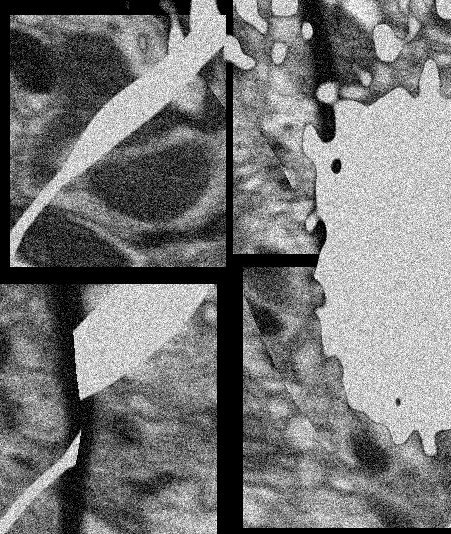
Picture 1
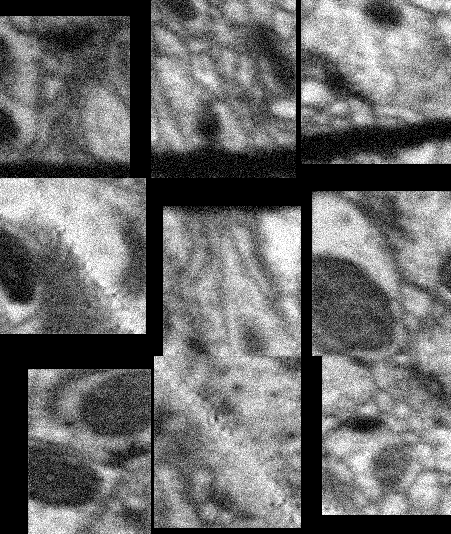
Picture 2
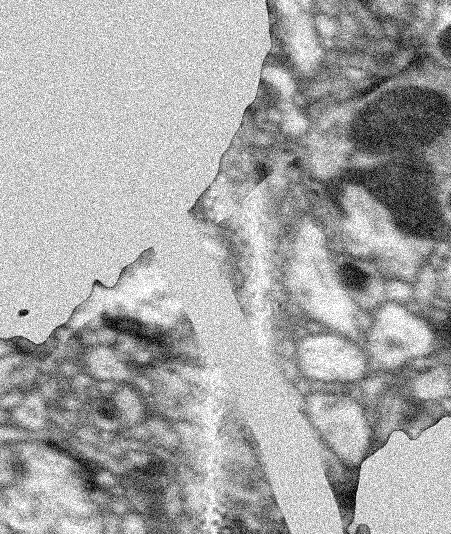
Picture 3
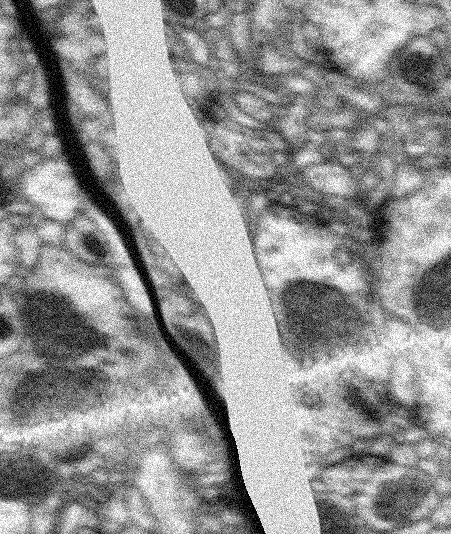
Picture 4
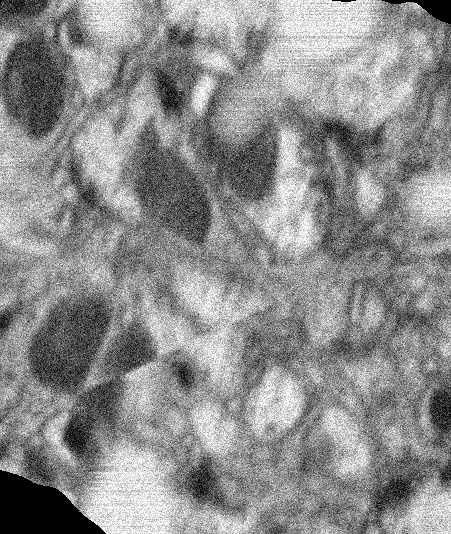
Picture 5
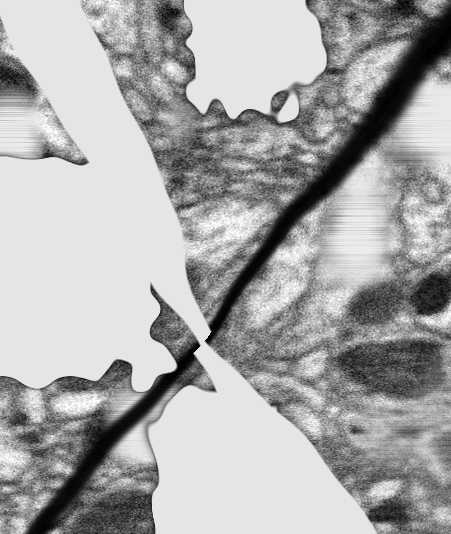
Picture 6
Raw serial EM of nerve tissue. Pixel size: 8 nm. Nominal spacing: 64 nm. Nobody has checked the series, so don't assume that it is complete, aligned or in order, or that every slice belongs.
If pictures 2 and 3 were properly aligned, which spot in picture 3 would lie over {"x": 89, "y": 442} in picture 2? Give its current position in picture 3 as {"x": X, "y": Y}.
{"x": 440, "y": 81}

